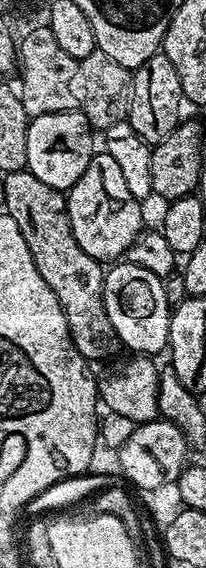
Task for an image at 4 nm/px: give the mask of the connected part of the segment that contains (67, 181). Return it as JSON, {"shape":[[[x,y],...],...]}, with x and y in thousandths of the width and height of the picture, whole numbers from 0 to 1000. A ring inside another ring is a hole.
{"shape":[[[345,192],[243,202],[184,202],[136,215],[126,238],[126,292],[141,305],[184,308],[223,329],[325,336],[379,322],[398,301],[437,289],[456,268],[447,257],[456,229],[398,195]]]}

